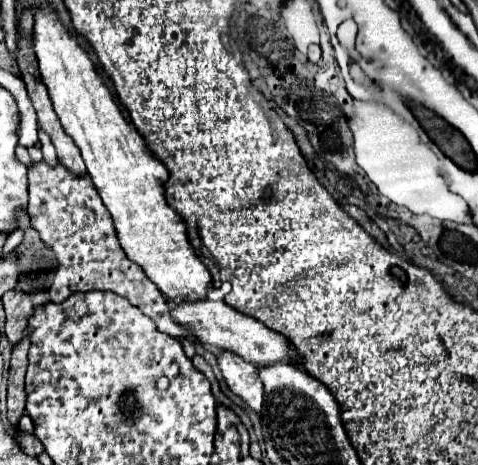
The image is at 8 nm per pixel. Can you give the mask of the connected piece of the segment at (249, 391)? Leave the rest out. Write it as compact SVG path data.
M223 352L217 360L229 390L259 414L263 406L263 384L257 376L257 368L233 352Z

